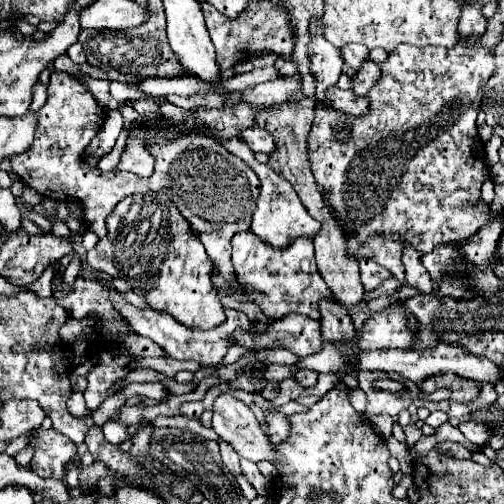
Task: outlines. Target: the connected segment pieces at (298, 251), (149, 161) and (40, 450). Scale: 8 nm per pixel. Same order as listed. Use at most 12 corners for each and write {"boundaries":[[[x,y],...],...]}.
{"boundaries":[[[253,232],[231,242],[235,274],[275,320],[321,318],[331,292],[313,240],[273,250]],[[129,140],[117,170],[151,176],[153,156]],[[35,430],[31,468],[63,478],[75,444],[57,430]]]}

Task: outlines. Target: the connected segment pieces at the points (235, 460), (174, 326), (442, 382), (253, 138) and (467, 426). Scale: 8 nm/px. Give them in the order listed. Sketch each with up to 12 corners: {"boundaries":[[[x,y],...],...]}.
{"boundaries":[[[219,442],[223,464],[233,476],[241,474],[241,456],[229,444]],[[115,288],[113,308],[169,358],[217,366],[229,336],[251,322],[225,309],[213,328],[187,328],[155,308],[135,308]],[[453,372],[421,380],[421,394],[449,388],[451,398],[471,404],[479,396],[479,384]],[[247,128],[243,140],[253,152],[271,154],[273,136],[263,128]],[[461,422],[459,432],[473,444],[489,440],[485,424]]]}

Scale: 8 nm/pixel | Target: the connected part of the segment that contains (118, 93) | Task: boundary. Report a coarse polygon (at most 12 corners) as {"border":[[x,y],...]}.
{"border":[[111,80],[115,100],[149,98],[143,90]]}

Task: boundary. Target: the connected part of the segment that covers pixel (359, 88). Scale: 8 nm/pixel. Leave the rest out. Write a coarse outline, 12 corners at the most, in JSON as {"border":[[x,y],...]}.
{"border":[[365,60],[351,78],[351,90],[365,96],[379,76],[379,66]]}

